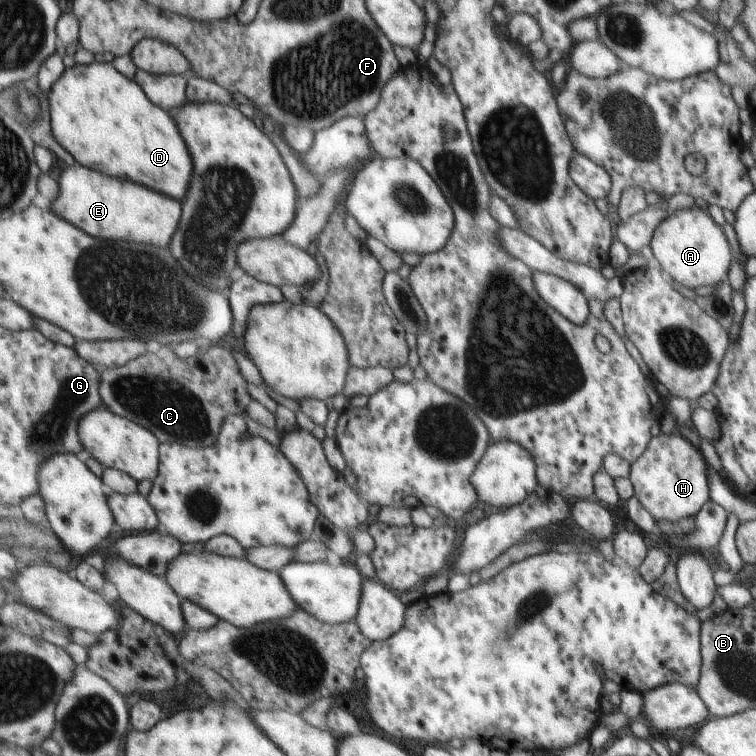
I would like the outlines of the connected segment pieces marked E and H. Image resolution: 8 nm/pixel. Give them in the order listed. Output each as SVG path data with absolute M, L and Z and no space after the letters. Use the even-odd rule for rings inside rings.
M75 163L72 167L63 168L59 182L60 195L49 208L92 237L131 240L165 248L179 227L182 206L177 200L131 180L111 178Z
M659 433L639 458L629 467L627 478L632 484L633 495L652 516L654 522L665 519L676 521L695 515L709 500L705 467L700 451L687 439L673 433Z

